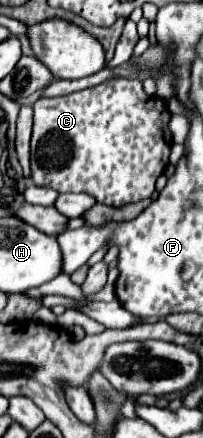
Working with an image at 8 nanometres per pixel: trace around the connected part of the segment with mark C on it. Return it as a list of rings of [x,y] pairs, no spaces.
[[[107,80],[99,86],[67,96],[39,98],[33,104],[33,110],[35,124],[31,138],[31,170],[35,184],[49,186],[57,192],[85,192],[99,204],[115,208],[129,202],[139,202],[153,194],[157,178],[169,164],[171,112],[167,110],[167,102],[145,94],[139,80]]]

